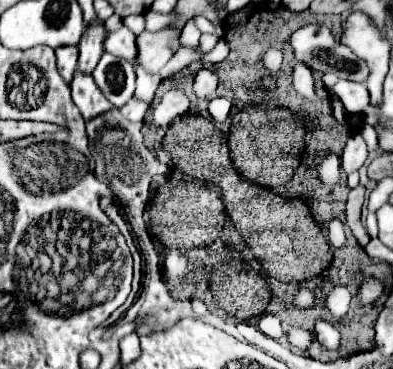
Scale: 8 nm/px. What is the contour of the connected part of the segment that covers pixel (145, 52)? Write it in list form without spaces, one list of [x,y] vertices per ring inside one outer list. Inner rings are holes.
[[[165,28],[159,32],[143,32],[137,38],[139,44],[139,60],[137,64],[143,64],[149,72],[159,72],[169,58],[179,50],[179,36],[181,30],[177,28]]]

